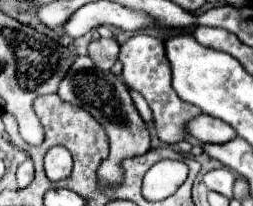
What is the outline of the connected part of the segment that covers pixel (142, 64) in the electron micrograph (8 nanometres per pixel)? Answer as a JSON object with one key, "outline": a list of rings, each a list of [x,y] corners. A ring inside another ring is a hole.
{"outline":[[[138,33],[134,37],[130,37],[124,47],[120,47],[120,57],[118,57],[124,65],[122,69],[122,77],[124,81],[140,91],[148,105],[150,105],[150,111],[154,115],[154,125],[156,125],[156,133],[158,137],[164,141],[164,143],[178,143],[184,139],[186,131],[184,131],[184,123],[188,123],[190,119],[194,119],[196,115],[200,115],[202,111],[194,105],[188,105],[186,101],[180,101],[176,91],[172,89],[170,85],[170,63],[166,59],[164,43],[156,37],[150,37],[150,35],[144,35],[144,33]]]}

